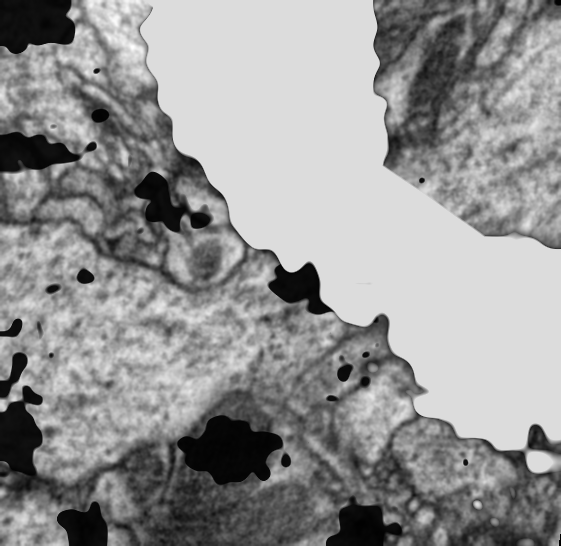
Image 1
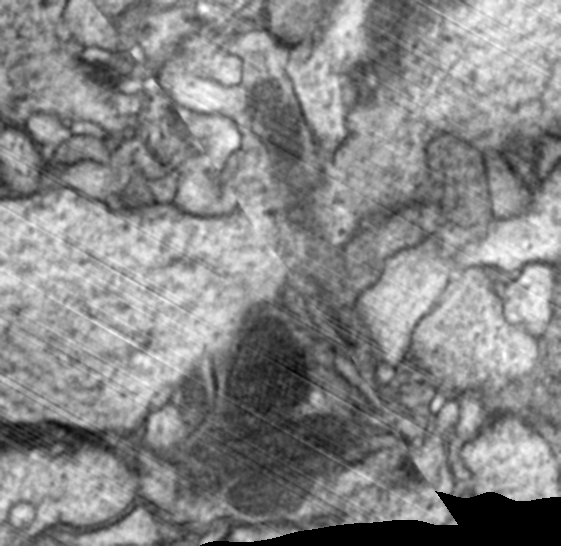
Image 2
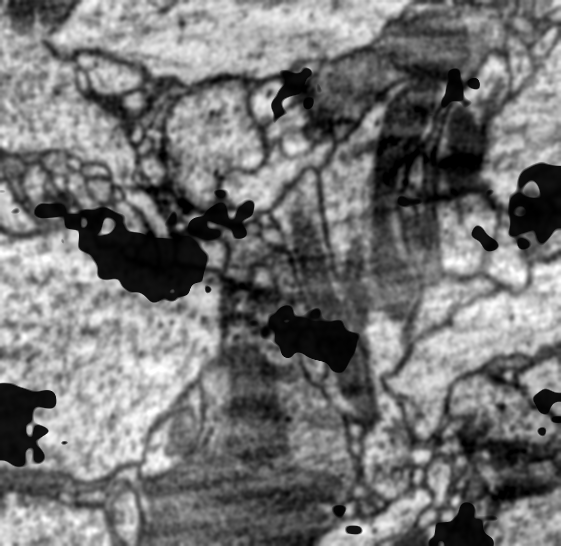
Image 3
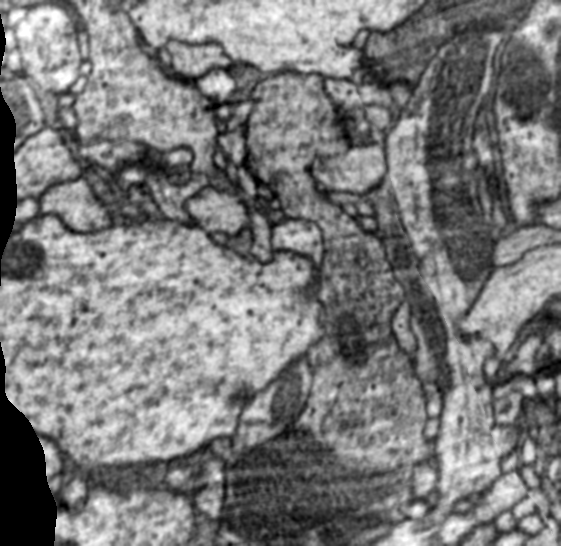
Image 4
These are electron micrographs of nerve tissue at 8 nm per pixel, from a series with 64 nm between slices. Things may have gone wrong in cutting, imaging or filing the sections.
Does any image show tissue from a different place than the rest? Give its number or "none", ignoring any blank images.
none

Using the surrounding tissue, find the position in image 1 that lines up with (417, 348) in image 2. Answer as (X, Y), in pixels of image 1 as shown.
(398, 450)

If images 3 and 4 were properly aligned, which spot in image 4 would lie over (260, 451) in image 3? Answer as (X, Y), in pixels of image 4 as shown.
(351, 441)

